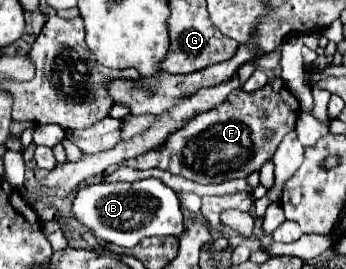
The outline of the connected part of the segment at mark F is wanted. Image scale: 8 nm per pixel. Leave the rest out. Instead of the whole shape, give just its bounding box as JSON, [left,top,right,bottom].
[126,78,300,184]

